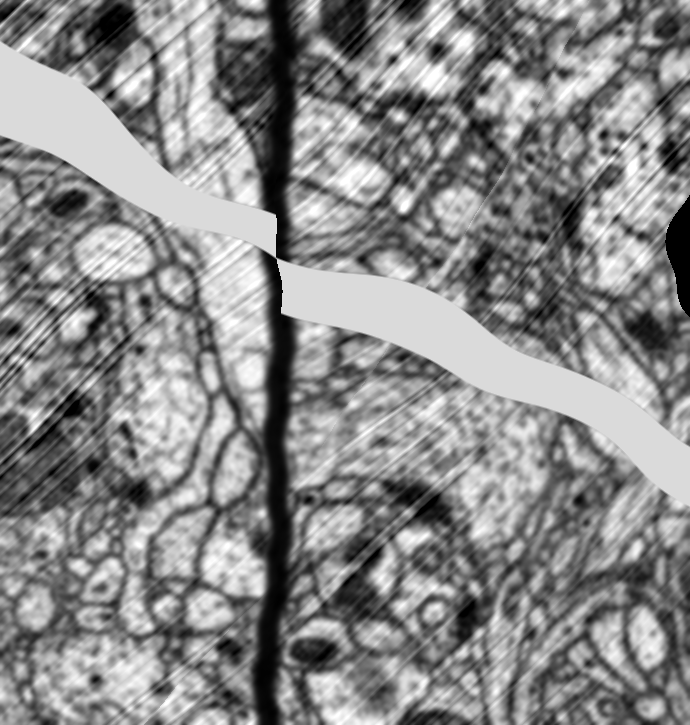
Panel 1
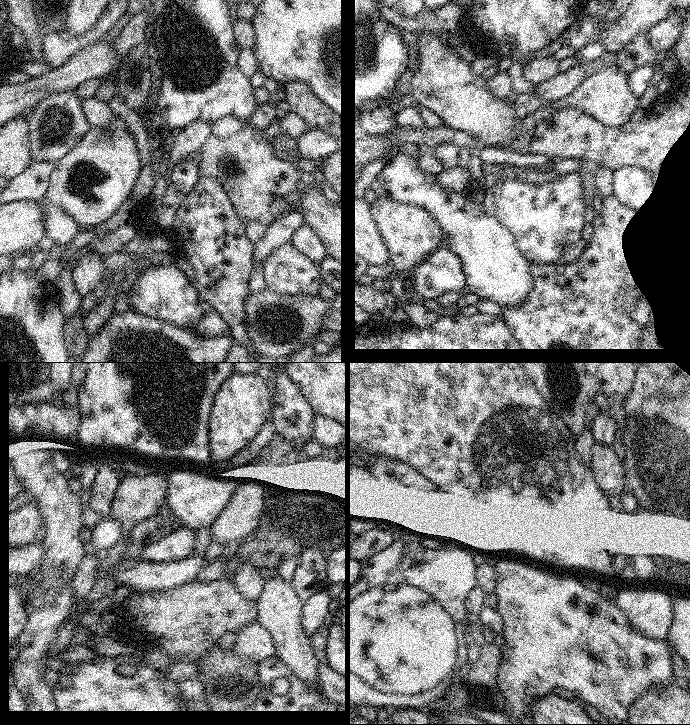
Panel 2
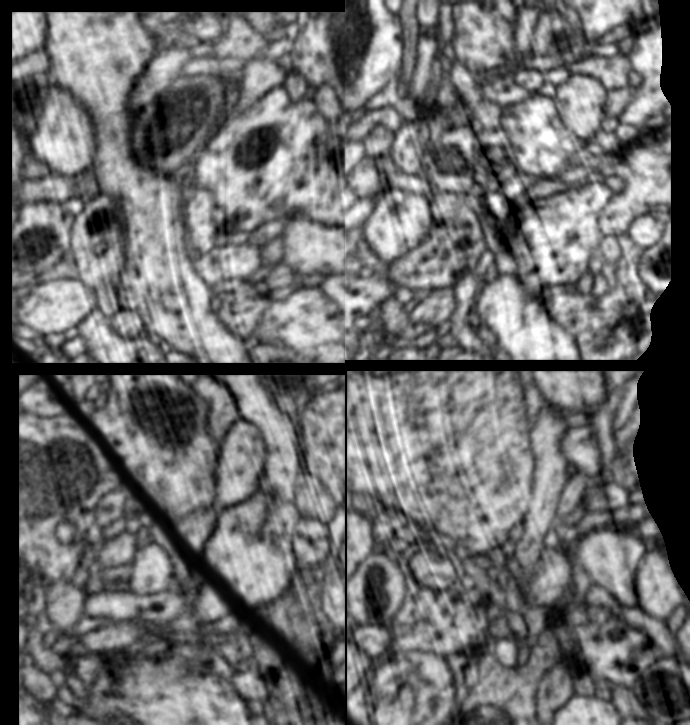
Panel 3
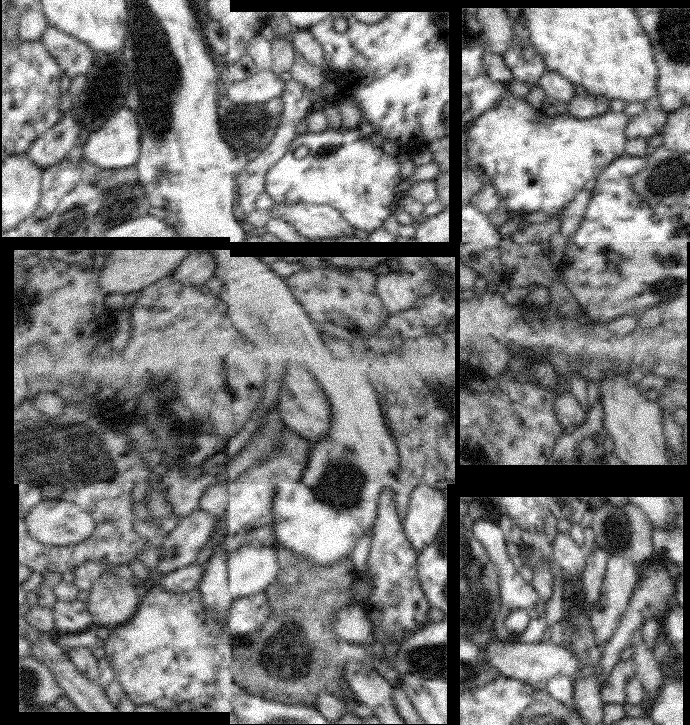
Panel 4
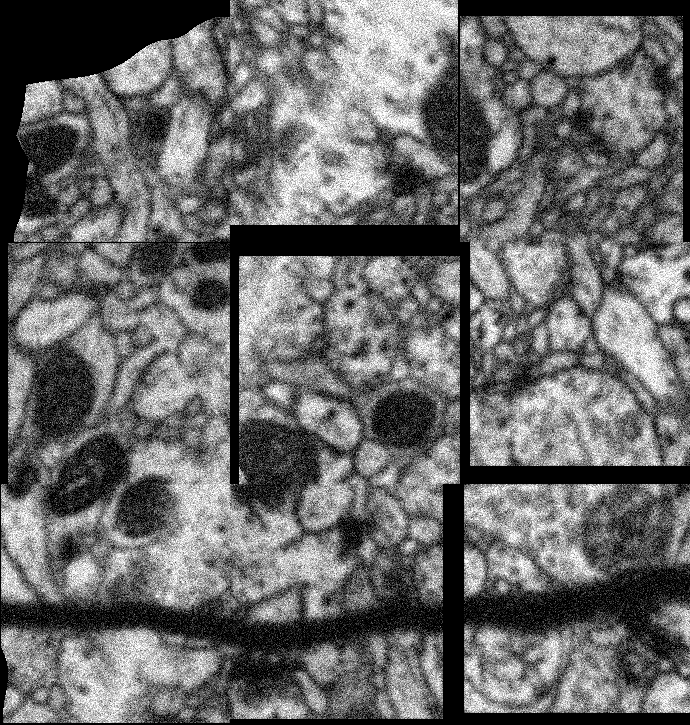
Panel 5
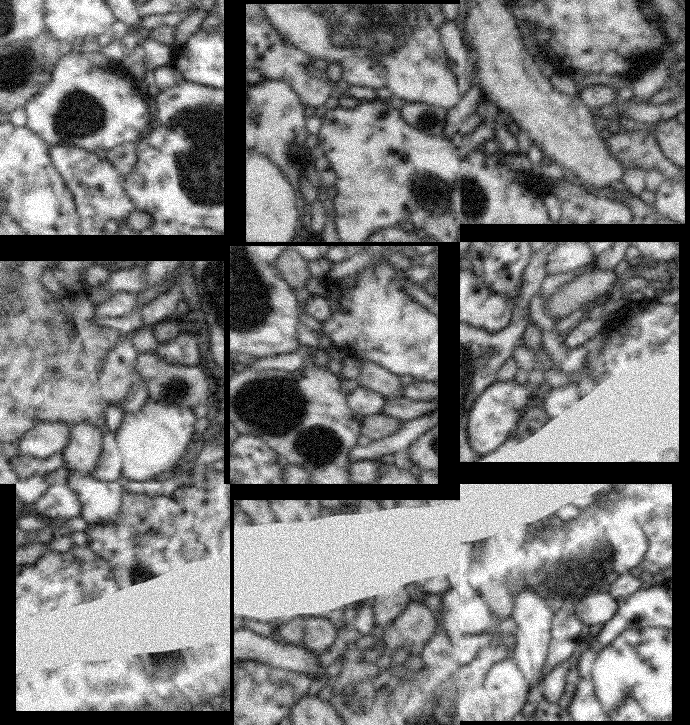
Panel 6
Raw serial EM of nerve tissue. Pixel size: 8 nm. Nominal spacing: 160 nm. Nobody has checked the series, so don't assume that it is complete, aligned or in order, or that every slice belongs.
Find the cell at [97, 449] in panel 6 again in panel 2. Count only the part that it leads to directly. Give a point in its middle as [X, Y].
[10, 151]

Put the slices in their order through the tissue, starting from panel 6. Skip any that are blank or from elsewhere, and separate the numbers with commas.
6, 2, 5, 3, 1, 4

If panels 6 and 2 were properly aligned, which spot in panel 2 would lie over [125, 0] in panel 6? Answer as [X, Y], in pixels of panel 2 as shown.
[50, 209]

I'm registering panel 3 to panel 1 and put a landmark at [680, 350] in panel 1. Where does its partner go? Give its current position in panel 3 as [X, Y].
[634, 335]

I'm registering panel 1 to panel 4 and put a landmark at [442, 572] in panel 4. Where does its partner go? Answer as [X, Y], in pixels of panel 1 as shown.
[350, 574]

